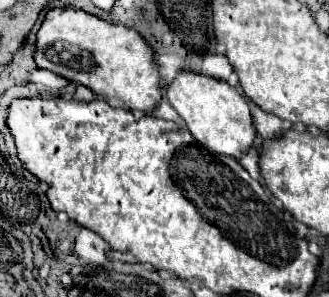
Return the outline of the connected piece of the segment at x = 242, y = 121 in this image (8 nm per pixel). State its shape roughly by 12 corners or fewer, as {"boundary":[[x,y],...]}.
{"boundary":[[183,71],[167,99],[195,141],[239,161],[257,131],[225,81]]}

